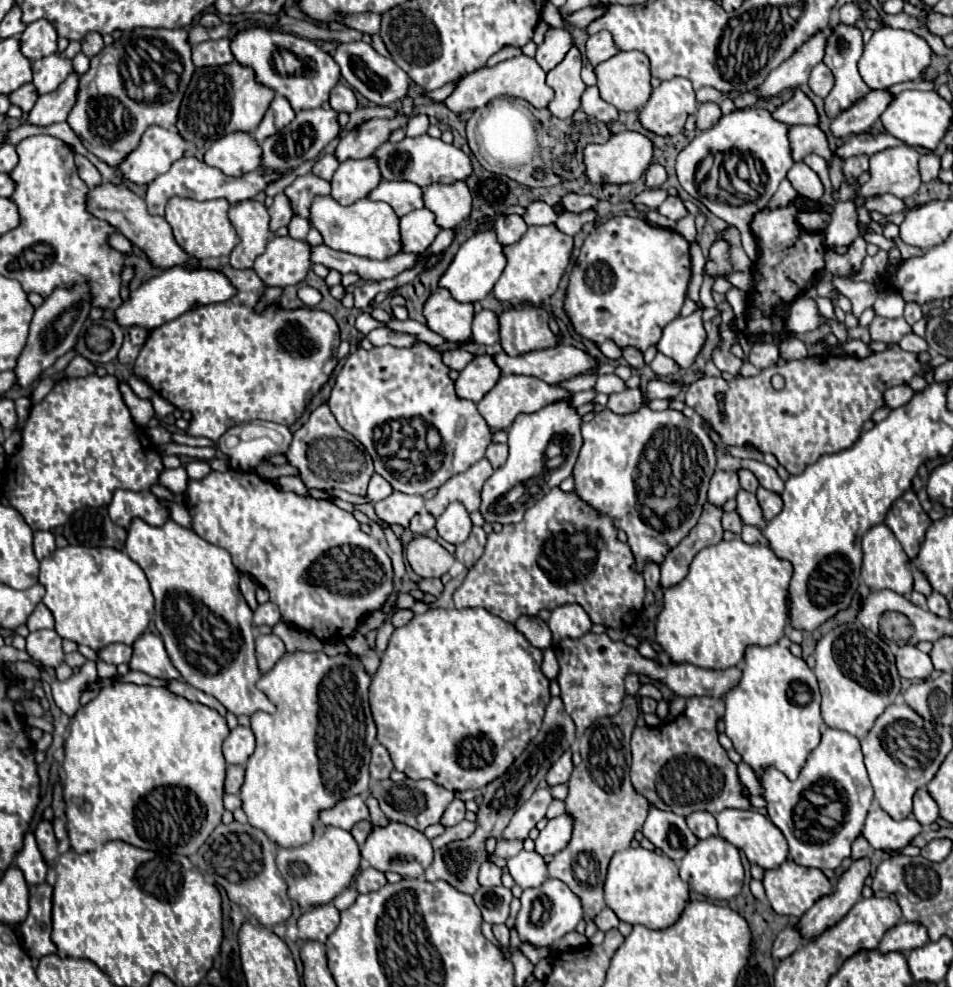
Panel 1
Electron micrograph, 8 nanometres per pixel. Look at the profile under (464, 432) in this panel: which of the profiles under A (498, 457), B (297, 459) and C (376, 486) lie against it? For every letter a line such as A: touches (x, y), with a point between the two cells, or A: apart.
A: touches (486, 448)
B: touches (352, 435)
C: touches (385, 479)

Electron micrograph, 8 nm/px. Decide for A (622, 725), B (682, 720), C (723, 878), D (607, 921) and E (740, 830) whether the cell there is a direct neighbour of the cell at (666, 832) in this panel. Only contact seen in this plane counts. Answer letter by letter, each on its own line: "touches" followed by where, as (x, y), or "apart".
A: touches (645, 819)
B: touches (668, 811)
C: touches (688, 850)
D: apart
E: apart

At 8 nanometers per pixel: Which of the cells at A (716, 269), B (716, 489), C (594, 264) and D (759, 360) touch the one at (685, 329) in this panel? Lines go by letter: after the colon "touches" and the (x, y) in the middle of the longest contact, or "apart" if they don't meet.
A: apart
B: apart
C: touches (665, 327)
D: apart

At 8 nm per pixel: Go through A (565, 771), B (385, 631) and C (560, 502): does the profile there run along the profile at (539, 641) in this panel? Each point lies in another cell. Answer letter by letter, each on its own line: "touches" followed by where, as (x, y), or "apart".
A: apart
B: apart
C: touches (523, 615)

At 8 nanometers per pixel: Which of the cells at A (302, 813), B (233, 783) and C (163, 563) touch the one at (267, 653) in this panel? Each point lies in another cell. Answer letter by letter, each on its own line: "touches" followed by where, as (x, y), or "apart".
A: touches (275, 663)
B: apart
C: touches (255, 654)

